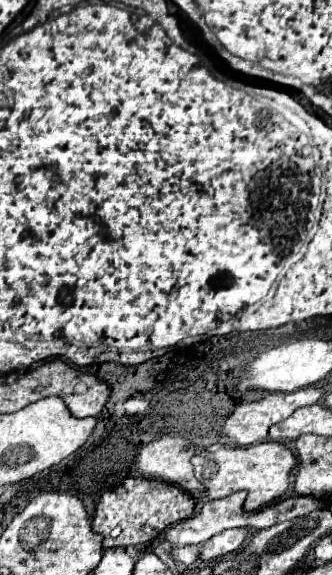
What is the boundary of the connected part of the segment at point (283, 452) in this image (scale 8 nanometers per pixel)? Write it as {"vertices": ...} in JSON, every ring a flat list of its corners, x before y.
{"vertices":[[272,441,254,443,248,447,232,447,216,443,206,447,202,453,194,455,192,465,196,477,202,477,204,495,208,499,220,499,236,491,246,491,248,497,244,501,244,511,252,513,266,507,274,499,282,497,290,489,292,485,290,471,296,467,296,457,286,445]]}

